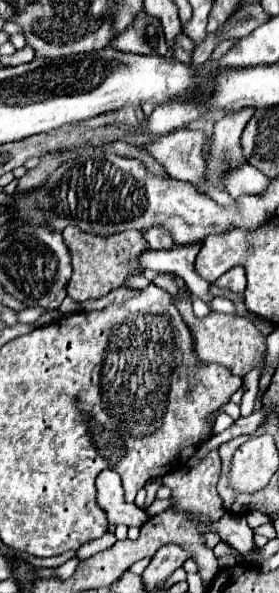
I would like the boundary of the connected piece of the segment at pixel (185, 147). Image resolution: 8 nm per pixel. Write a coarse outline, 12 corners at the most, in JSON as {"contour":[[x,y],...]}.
{"contour":[[179,129],[145,149],[175,179],[235,204],[205,179],[207,133]]}

